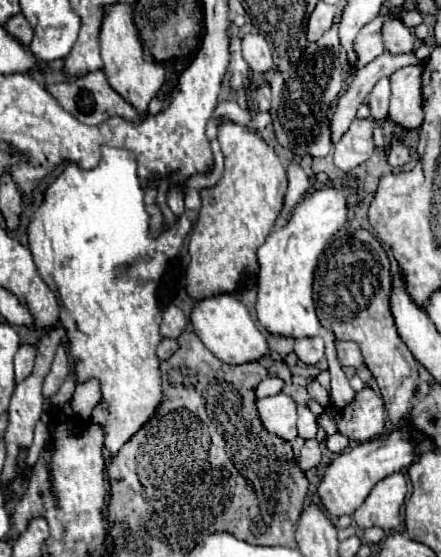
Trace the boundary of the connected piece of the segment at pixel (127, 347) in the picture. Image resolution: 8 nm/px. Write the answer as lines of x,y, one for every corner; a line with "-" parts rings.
212,140
210,146
212,147
214,157
214,167
212,167
212,171
207,175
195,175
187,181
186,207
184,207
182,217
178,217
178,219
174,221
174,227
170,227
170,229
162,227
162,231
160,231
158,237
152,237
152,235
150,235
150,213
146,211
144,187
142,187
142,183
140,183
140,179
138,179
138,171
136,171
136,157
134,157
132,151
116,149
116,147
112,147
112,155
102,155
102,159
100,159
100,163
98,163
96,169
86,171
86,169
80,169
76,163
68,163
68,165
64,167
64,171
56,177
56,181
52,181
52,183
48,185
48,189
46,189
46,193
44,193
44,201
40,203
40,207
36,209
36,213
32,215
32,219
30,219
30,223
28,223
28,229
26,229
26,231
28,231
28,245
32,245
32,253
34,253
34,257
36,257
36,265
38,265
38,269
40,269
40,275
42,275
42,279
46,281
46,285
52,289
52,293
58,297
58,303
62,305
62,307
60,307
60,317
58,317
58,321
56,321
54,327
66,329
68,353
70,353
72,359
74,359
76,379
78,379
78,383
84,383
84,381
88,381
88,379
96,379
96,381
100,383
102,397
100,397
100,401
96,403
96,407
92,409
90,421
94,421
96,425
100,425
100,427
104,429
104,447
106,447
106,451
108,451
110,455
116,455
116,453
120,451
120,447
122,447
122,445
124,445
124,443
126,443
126,441
128,441
128,439
130,439
130,437
132,437
132,435
152,417
152,415
154,415
156,407
158,407
160,401
162,401
160,371
158,371
160,359
158,359
156,353
154,353
154,351
156,351
156,345
162,341
160,331
158,331
160,321
162,321
162,313
160,313
158,303
156,303
156,287
158,287
158,283
160,283
160,277
162,277
162,273
164,273
168,261
180,251
180,247
182,247
186,235
190,233
194,221
198,219
198,211
200,211
200,189
216,185
218,179
220,179
220,175
222,175
222,171
224,171
222,151
220,151
218,140

